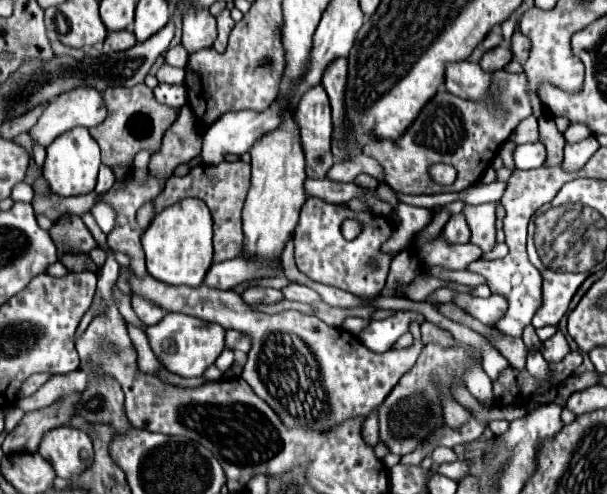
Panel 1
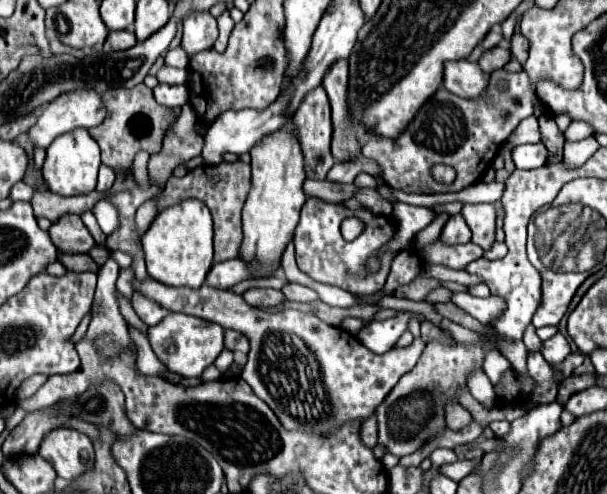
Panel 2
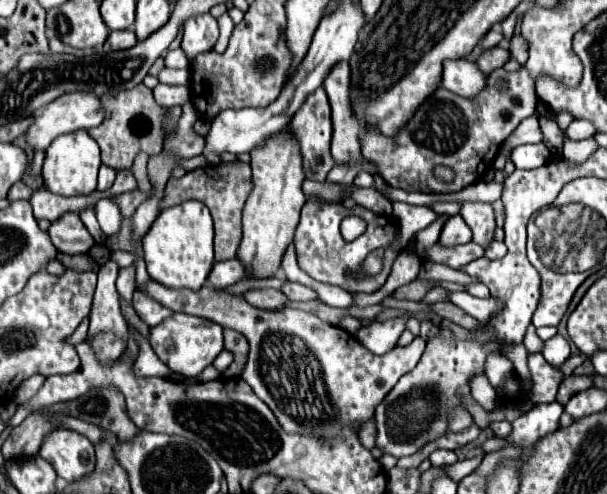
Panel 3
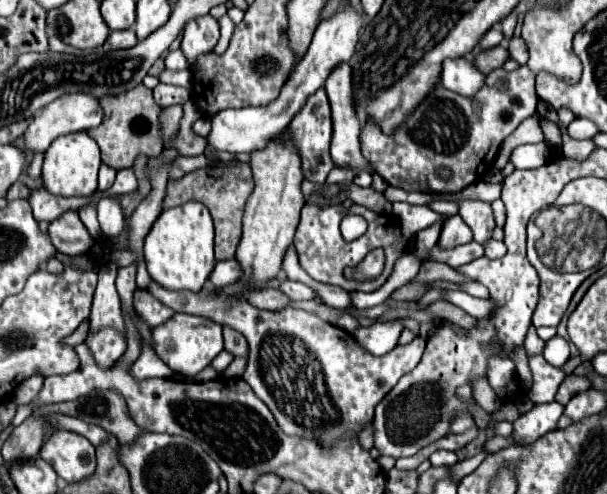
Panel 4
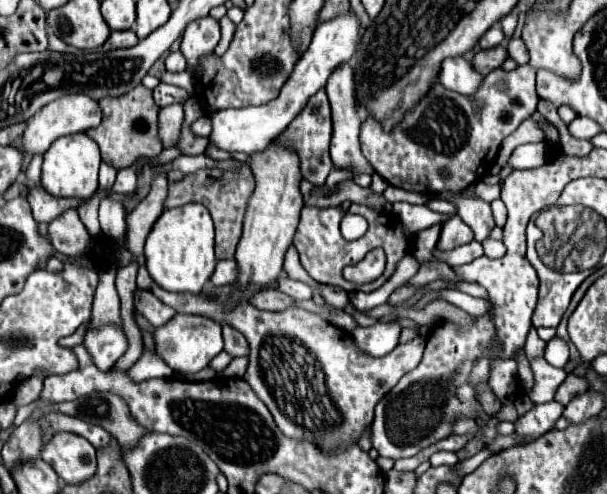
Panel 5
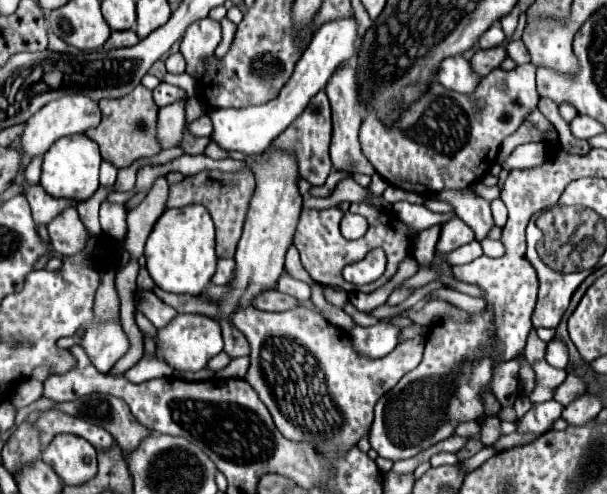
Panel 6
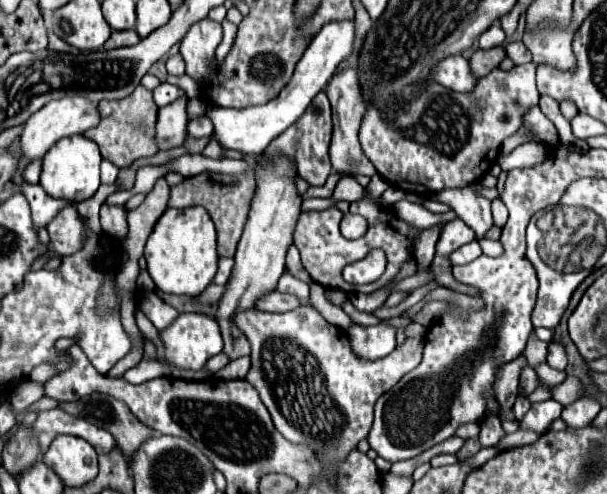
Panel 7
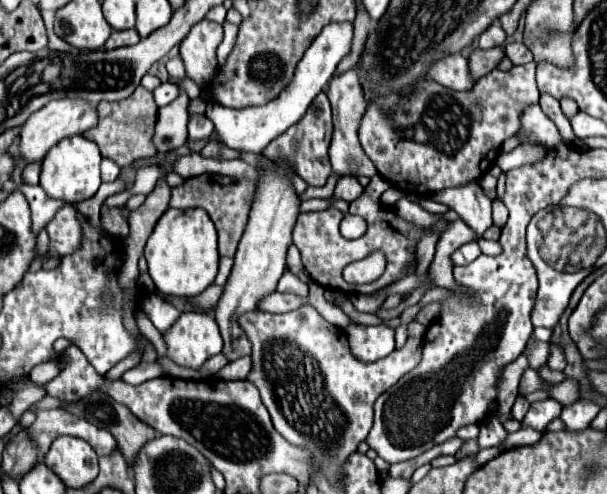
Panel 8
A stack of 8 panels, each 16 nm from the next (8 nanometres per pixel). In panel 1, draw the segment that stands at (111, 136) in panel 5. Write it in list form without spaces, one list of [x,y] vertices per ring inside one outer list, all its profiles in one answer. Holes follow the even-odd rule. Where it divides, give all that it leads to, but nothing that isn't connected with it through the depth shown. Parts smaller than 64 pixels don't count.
[[[146,84],[132,88],[108,88],[104,92],[104,102],[108,116],[100,126],[90,128],[90,134],[98,142],[102,150],[102,164],[106,166],[130,166],[140,150],[158,152],[164,132],[176,120],[176,110],[160,104]]]

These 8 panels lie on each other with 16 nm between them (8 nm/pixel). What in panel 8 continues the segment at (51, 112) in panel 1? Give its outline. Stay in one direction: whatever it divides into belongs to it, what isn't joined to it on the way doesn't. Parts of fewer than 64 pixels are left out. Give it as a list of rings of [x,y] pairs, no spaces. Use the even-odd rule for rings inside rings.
[[[52,100],[52,104],[46,104],[40,108],[40,112],[34,112],[26,124],[22,126],[20,134],[20,158],[24,158],[28,164],[42,160],[46,152],[58,144],[66,136],[74,134],[84,134],[88,128],[98,124],[98,112],[94,104],[88,104],[88,100]]]

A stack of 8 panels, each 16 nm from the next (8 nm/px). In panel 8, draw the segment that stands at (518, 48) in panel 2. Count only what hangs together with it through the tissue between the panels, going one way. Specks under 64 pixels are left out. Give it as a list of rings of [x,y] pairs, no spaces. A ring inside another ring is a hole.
[[[510,42],[506,44],[506,56],[514,62],[514,64],[526,64],[532,62],[532,52],[522,44],[522,42]]]

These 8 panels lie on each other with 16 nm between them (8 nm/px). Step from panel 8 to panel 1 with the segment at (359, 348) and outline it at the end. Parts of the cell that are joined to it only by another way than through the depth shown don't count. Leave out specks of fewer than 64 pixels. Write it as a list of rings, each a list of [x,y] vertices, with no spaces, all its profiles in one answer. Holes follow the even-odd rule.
[[[398,310],[390,318],[372,320],[360,334],[360,340],[374,352],[386,352],[402,334],[408,332],[410,322],[424,322],[424,316],[414,310]]]

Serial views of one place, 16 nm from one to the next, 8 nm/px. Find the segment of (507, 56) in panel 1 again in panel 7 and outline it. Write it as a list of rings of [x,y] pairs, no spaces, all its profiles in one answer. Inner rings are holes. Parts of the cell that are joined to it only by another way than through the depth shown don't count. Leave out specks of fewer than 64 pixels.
[[[496,46],[490,50],[476,50],[470,58],[470,68],[478,78],[482,78],[494,68],[498,68],[504,58],[506,58],[506,50],[502,46]]]

